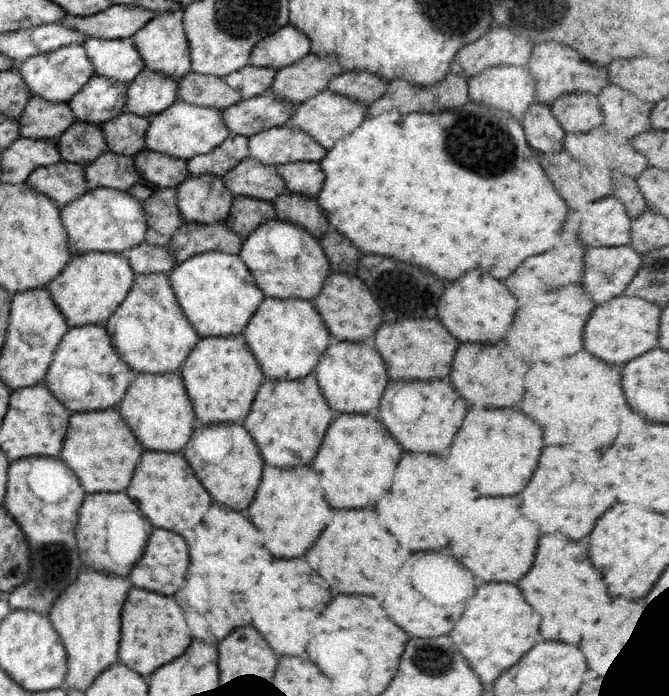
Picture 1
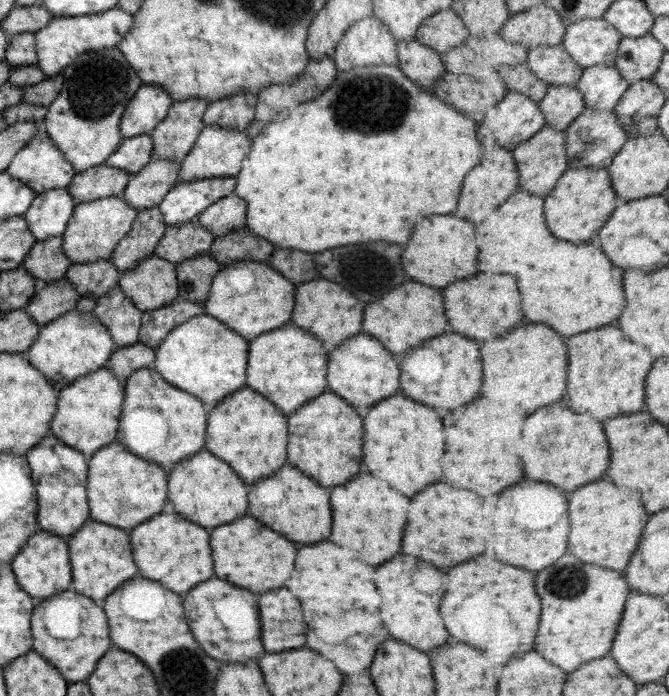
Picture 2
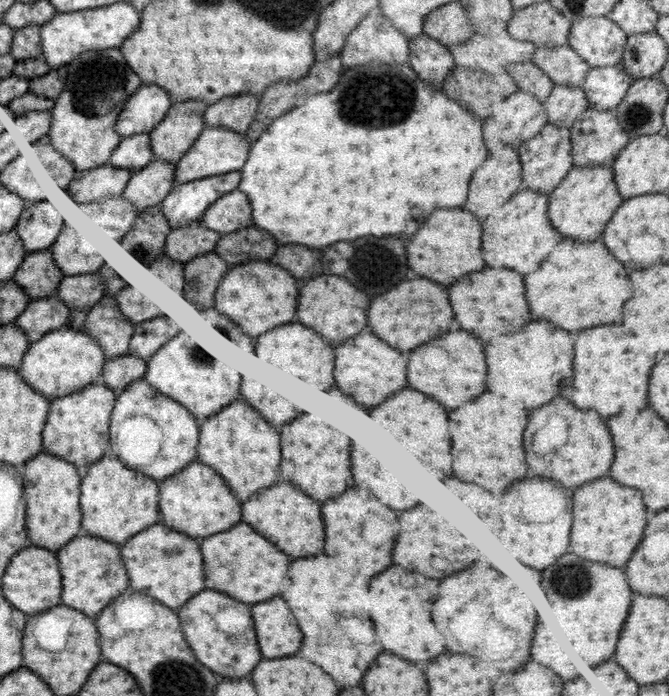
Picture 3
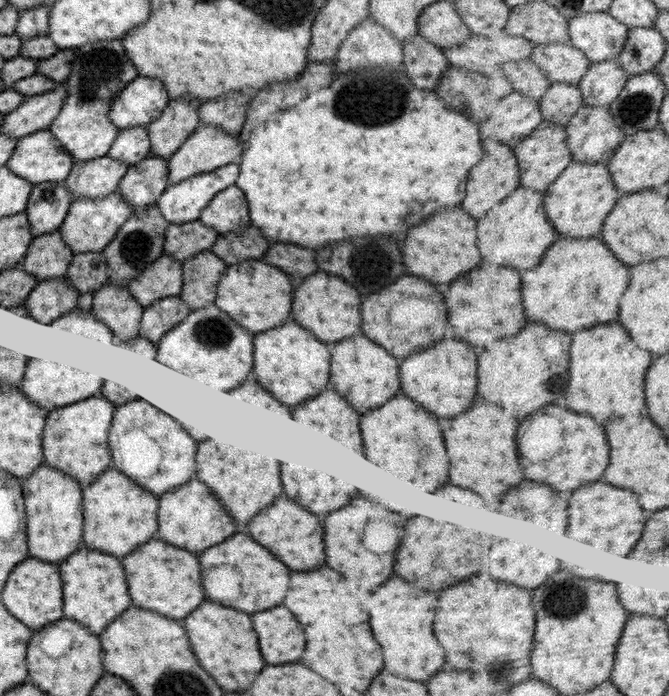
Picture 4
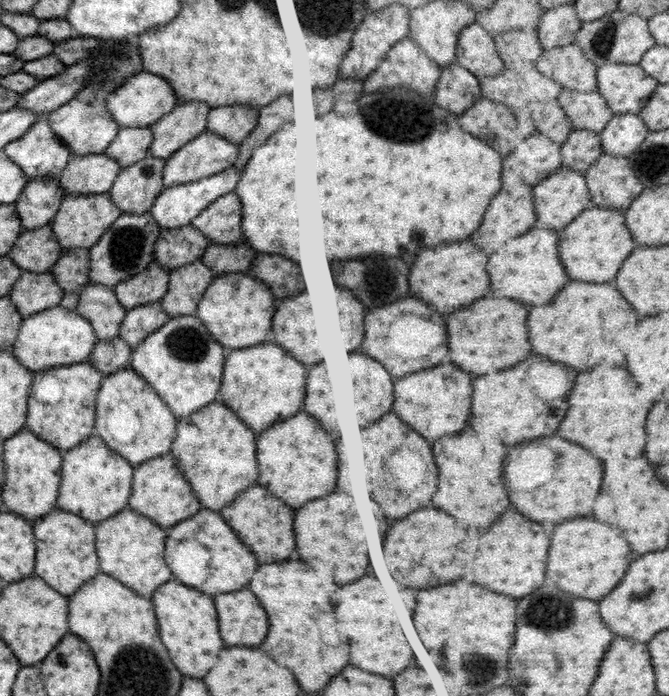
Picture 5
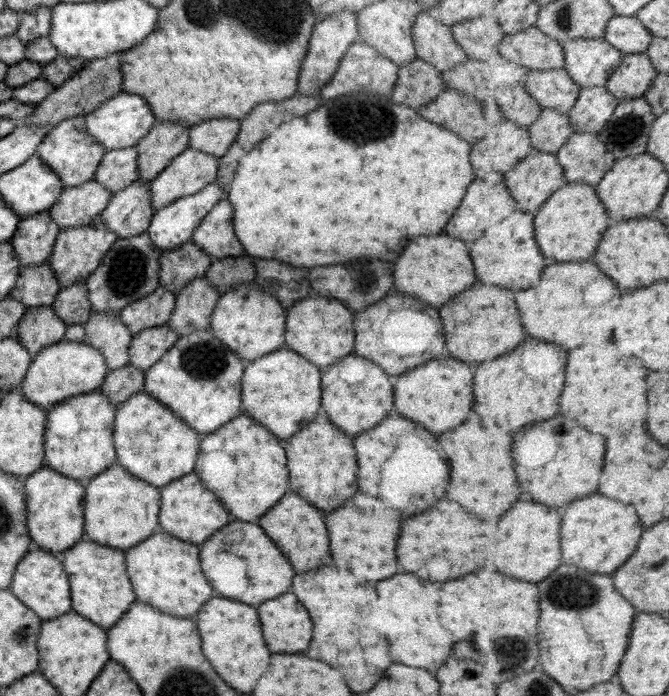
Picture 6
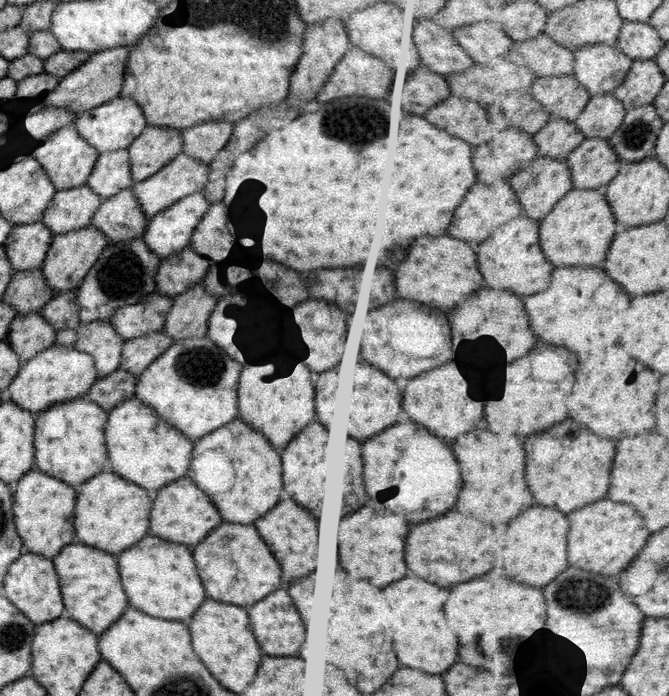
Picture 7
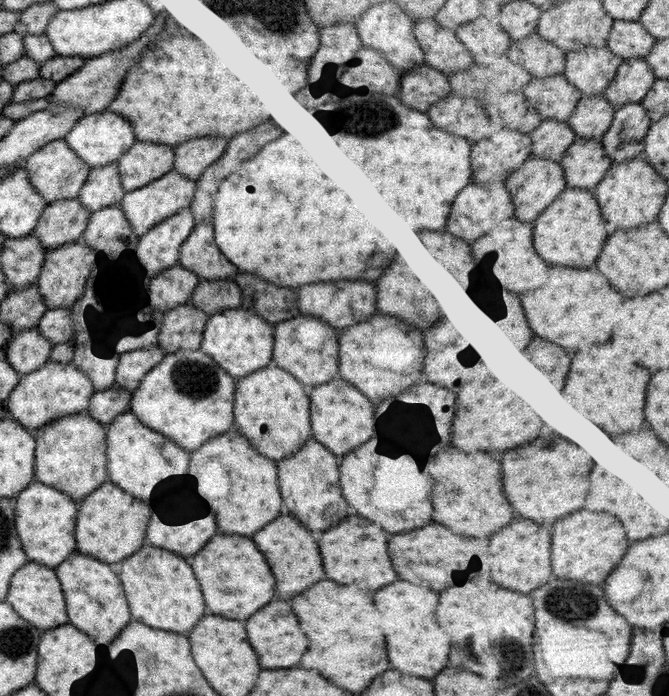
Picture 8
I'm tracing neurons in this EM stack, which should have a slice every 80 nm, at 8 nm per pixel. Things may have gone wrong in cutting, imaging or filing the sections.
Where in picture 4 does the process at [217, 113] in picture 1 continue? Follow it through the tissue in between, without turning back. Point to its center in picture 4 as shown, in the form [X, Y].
[91, 223]

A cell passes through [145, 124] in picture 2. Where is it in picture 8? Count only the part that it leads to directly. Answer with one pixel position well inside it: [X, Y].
[98, 139]

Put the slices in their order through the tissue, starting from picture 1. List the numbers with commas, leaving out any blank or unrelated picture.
1, 2, 3, 4, 5, 6, 7, 8

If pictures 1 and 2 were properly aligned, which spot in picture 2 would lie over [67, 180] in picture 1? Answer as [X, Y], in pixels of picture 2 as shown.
[20, 322]

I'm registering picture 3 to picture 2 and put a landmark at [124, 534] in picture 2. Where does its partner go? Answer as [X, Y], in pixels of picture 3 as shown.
[116, 542]

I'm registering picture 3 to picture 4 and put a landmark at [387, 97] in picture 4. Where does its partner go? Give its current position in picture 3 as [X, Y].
[392, 100]

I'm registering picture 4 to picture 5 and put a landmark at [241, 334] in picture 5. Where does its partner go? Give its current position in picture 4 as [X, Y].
[264, 322]

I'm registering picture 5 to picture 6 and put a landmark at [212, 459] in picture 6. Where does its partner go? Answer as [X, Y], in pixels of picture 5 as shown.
[183, 449]

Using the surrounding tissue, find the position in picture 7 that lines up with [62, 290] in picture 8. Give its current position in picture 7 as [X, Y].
[64, 281]

